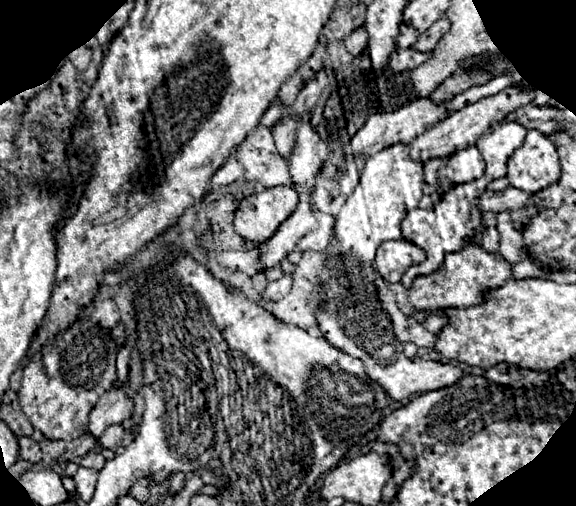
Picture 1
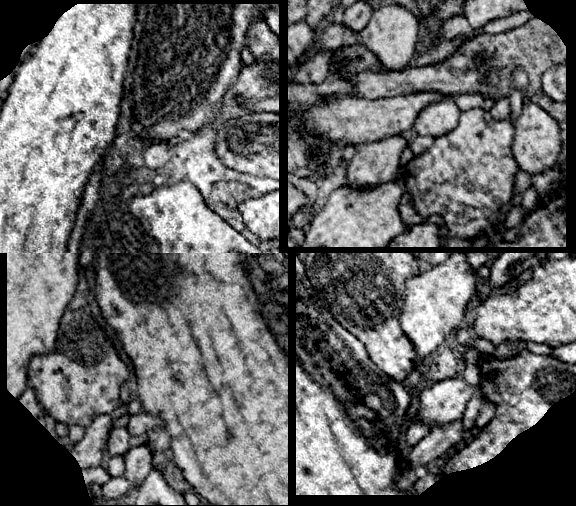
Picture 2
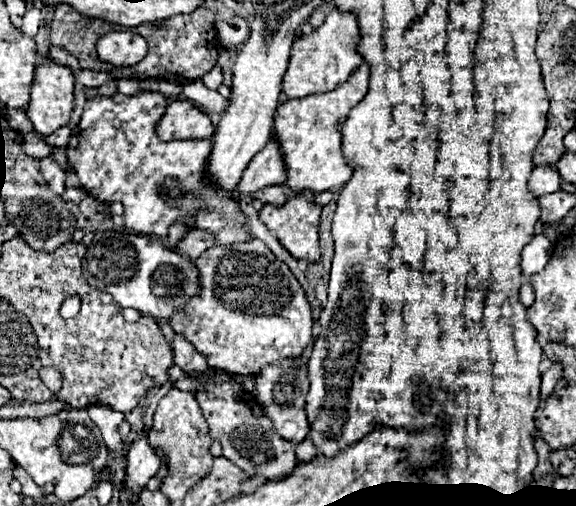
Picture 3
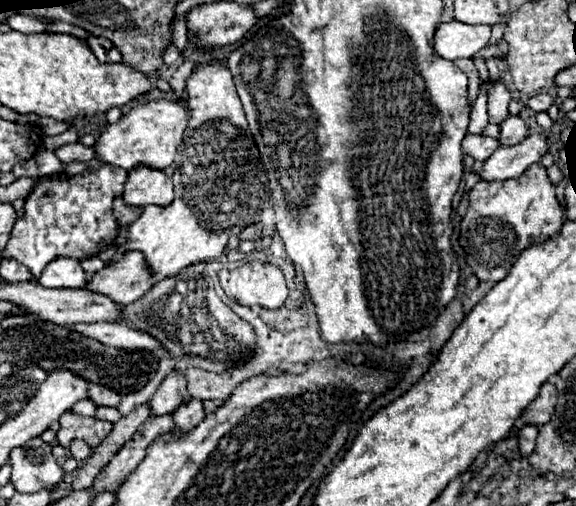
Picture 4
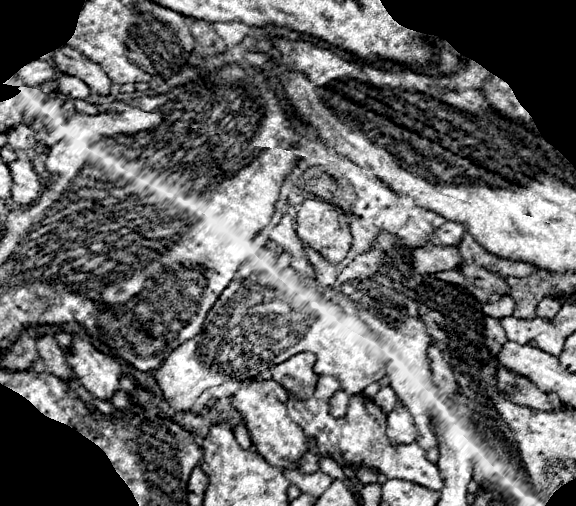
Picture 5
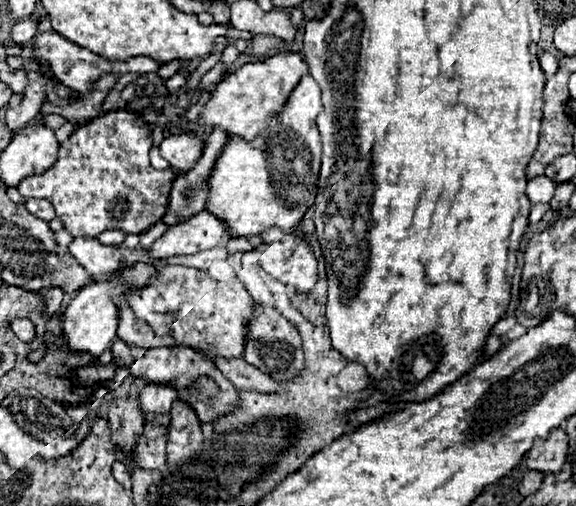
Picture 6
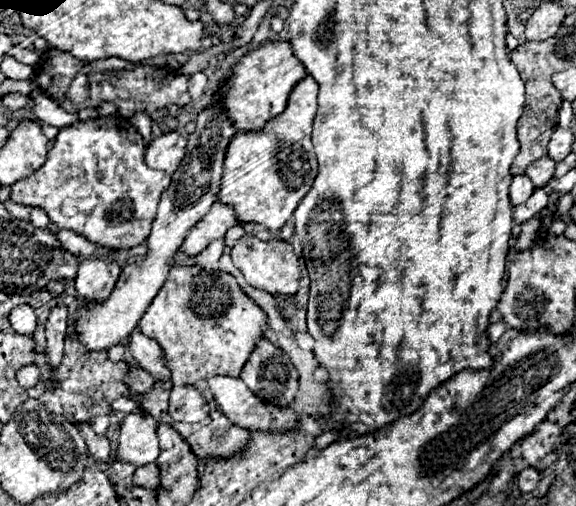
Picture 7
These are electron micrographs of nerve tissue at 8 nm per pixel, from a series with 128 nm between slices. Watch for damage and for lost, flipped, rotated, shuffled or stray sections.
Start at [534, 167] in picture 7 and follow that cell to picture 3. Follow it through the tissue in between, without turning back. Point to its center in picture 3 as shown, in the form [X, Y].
[572, 167]

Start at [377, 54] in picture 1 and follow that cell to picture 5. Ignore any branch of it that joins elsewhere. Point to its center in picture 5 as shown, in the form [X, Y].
[548, 334]

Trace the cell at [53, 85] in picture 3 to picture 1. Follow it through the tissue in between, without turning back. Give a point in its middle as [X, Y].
[533, 163]

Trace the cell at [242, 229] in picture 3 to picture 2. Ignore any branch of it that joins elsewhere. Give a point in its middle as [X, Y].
[466, 176]

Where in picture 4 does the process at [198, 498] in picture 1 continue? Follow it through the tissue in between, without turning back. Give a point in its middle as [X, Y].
[452, 40]

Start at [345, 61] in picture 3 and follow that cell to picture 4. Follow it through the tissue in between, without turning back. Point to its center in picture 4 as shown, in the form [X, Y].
[150, 135]

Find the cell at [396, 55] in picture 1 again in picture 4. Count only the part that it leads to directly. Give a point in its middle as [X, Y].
[100, 395]

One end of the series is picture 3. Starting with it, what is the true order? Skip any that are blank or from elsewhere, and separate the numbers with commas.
3, 7, 6, 2, 4, 5, 1

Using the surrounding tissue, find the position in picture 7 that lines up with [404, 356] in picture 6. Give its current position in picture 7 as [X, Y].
[390, 364]

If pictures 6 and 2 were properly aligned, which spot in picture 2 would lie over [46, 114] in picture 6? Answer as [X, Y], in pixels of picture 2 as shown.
[554, 193]

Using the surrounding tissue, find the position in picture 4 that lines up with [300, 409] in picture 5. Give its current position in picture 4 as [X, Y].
[121, 182]

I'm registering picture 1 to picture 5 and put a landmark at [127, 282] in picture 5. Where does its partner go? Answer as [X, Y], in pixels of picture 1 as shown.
[296, 429]

